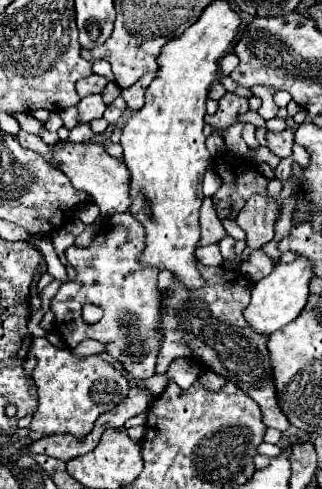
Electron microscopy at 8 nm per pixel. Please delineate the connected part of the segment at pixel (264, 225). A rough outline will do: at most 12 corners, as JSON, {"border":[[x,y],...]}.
{"border":[[254,194],[236,222],[252,250],[274,238],[278,202]]}

